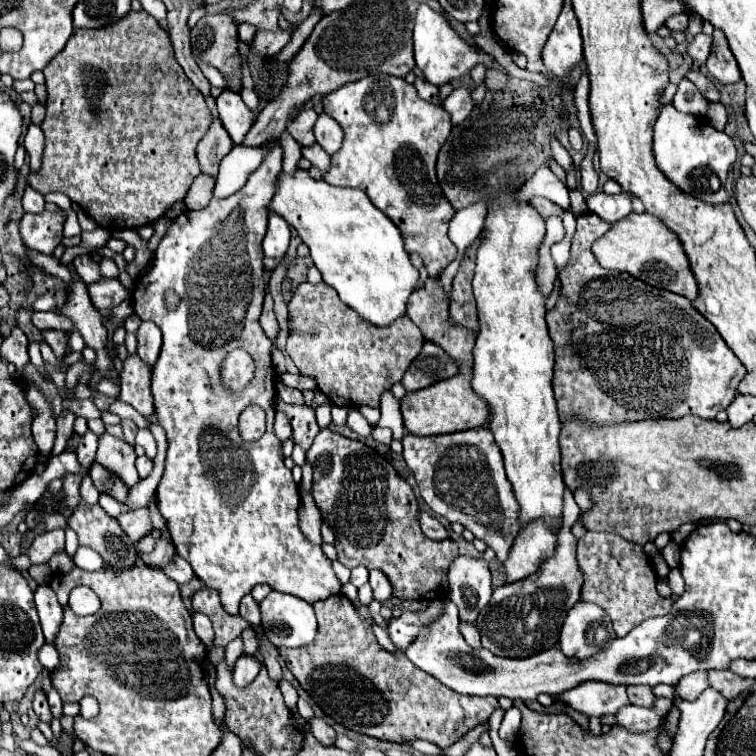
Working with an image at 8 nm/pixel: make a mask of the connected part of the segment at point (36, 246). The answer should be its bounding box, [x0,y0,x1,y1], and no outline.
[19,210,65,254]

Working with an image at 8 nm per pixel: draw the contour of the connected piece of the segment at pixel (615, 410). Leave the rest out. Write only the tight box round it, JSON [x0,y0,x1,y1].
[547,212,745,424]

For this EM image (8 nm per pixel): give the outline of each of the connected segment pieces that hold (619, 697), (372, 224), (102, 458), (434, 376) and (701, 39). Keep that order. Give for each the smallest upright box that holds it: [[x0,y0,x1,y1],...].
[[561,682,629,716],[269,170,419,326],[95,434,139,488],[401,342,457,392],[687,34,711,62]]

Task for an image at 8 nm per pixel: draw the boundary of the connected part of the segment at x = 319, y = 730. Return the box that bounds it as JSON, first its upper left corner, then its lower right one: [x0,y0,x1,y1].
[309,718,335,744]

